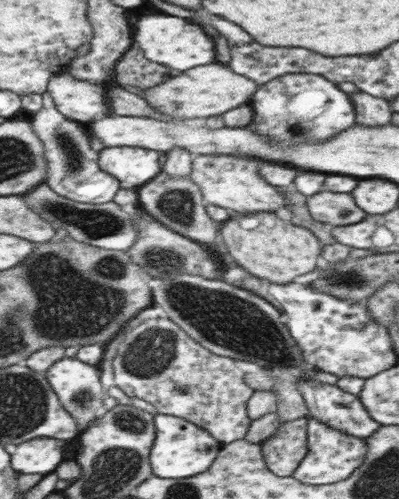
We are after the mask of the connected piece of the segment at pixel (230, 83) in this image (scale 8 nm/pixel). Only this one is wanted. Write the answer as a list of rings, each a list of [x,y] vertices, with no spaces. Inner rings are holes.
[[[211,63],[183,71],[176,74],[175,78],[171,77],[169,82],[143,90],[143,99],[149,102],[149,107],[171,119],[207,119],[246,105],[247,100],[256,94],[257,88],[259,86],[254,79],[229,70],[227,64]]]

